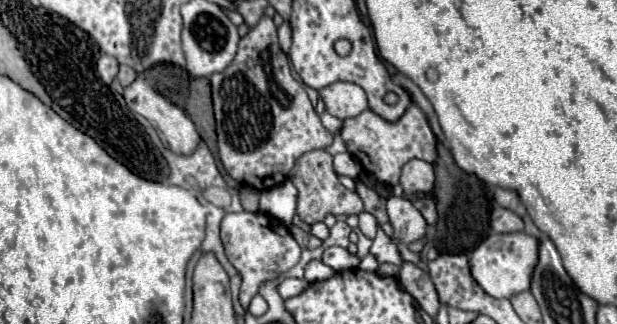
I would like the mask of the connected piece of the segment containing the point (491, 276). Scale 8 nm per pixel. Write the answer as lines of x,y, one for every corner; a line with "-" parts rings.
494,233
484,239
470,255
470,273
474,281
492,297
508,299
530,289
532,269
538,259
538,239
526,233

